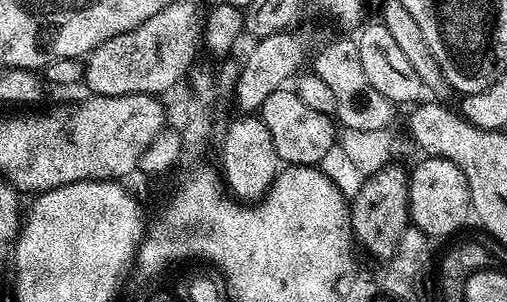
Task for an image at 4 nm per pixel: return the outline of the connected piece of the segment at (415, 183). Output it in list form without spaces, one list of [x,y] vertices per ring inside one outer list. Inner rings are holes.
[[[421,158],[421,163],[410,171],[408,180],[408,213],[411,222],[433,240],[452,235],[470,219],[472,202],[470,189],[462,169],[448,159]]]

